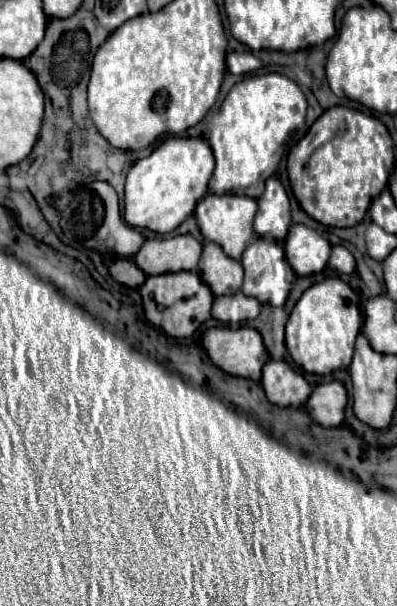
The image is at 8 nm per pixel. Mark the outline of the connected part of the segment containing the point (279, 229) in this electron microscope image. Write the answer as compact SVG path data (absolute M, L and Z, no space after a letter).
M276 177L266 181L266 191L258 199L258 213L254 217L254 231L268 241L282 243L290 227L290 201L286 189Z

